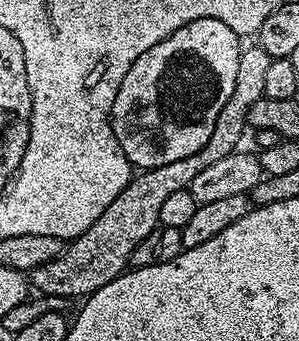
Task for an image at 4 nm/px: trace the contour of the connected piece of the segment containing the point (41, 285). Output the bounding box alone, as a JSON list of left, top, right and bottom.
[31,43,274,299]

